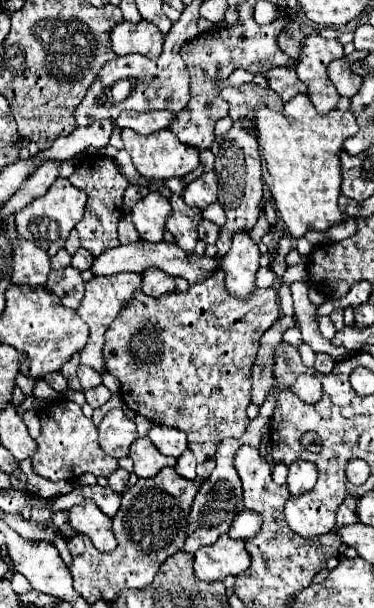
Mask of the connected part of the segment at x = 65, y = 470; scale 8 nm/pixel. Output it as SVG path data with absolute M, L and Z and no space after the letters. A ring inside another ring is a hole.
M54 401L40 409L42 433L38 437L38 449L32 459L32 469L36 475L50 481L72 481L84 473L94 473L108 477L118 469L118 459L106 455L98 445L98 429L92 419L84 417L82 409L72 401Z

